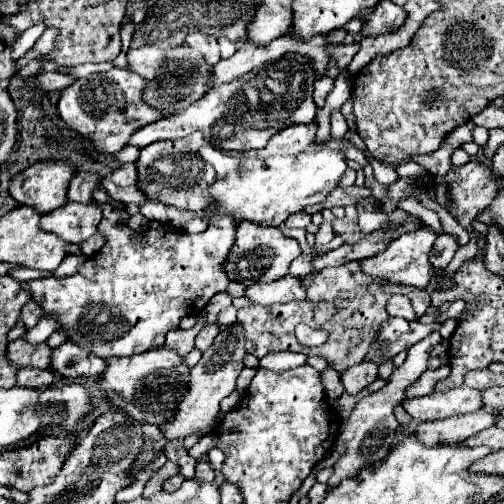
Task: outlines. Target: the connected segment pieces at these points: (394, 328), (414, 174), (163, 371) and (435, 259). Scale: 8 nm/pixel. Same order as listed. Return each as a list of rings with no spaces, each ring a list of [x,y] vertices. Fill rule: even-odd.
[[[392,317],[378,331],[376,343],[372,343],[366,359],[382,363],[382,361],[398,355],[402,349],[412,347],[414,343],[424,339],[432,329],[438,329],[438,327],[440,327],[440,323],[422,325],[416,319],[406,321],[406,319],[400,319],[400,317]]]
[[[413,161],[401,163],[395,170],[400,177],[417,178],[418,180],[421,180],[422,175],[425,172],[423,167]]]
[[[160,347],[134,357],[108,359],[108,367],[102,373],[102,391],[116,403],[118,409],[126,411],[132,419],[158,425],[162,429],[168,425],[168,419],[176,415],[176,409],[188,391],[188,381],[190,367],[184,363],[184,357],[180,357],[180,353],[174,349]]]
[[[442,234],[437,237],[430,256],[430,262],[434,268],[446,268],[454,254],[459,249],[458,238],[453,235]]]

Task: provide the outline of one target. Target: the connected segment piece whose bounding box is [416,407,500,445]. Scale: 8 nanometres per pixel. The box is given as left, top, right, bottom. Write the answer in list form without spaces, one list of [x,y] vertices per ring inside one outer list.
[[[480,407],[476,413],[464,413],[440,421],[426,421],[416,427],[416,433],[422,443],[426,445],[438,445],[438,443],[460,443],[468,439],[470,435],[480,433],[482,429],[488,429],[496,425],[496,419],[500,413],[486,411]]]

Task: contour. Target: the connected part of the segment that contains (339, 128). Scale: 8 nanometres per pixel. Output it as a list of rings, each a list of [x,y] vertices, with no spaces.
[[[340,109],[332,111],[332,115],[330,115],[330,123],[332,123],[332,137],[340,139],[340,137],[346,135],[348,125],[346,125],[346,121],[344,121],[344,117],[342,117],[342,113],[340,113]]]

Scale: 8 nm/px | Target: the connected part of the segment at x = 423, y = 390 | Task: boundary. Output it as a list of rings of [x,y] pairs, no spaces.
[[[443,364],[436,370],[426,370],[420,378],[411,385],[405,392],[405,398],[411,398],[414,396],[424,396],[430,394],[440,380],[445,379],[450,374],[450,365]]]

